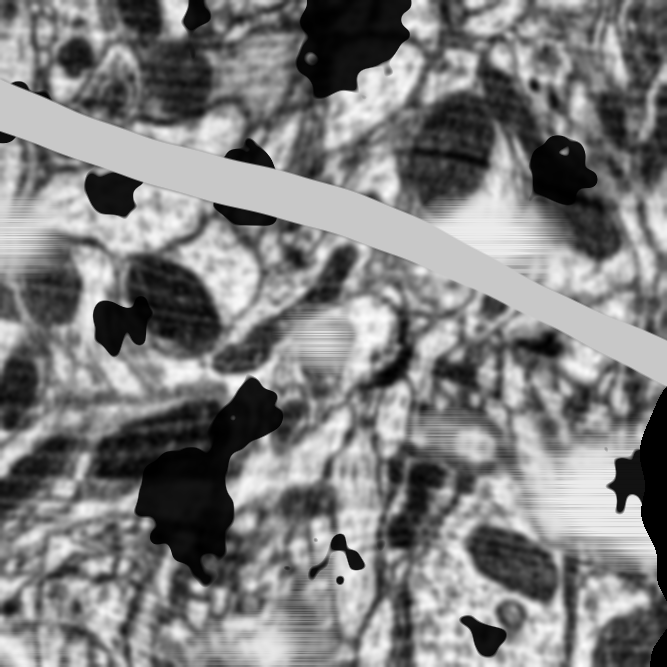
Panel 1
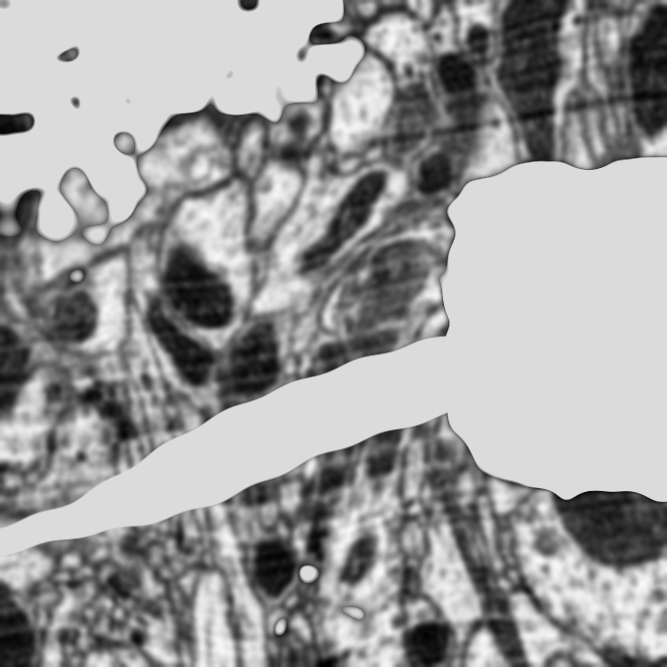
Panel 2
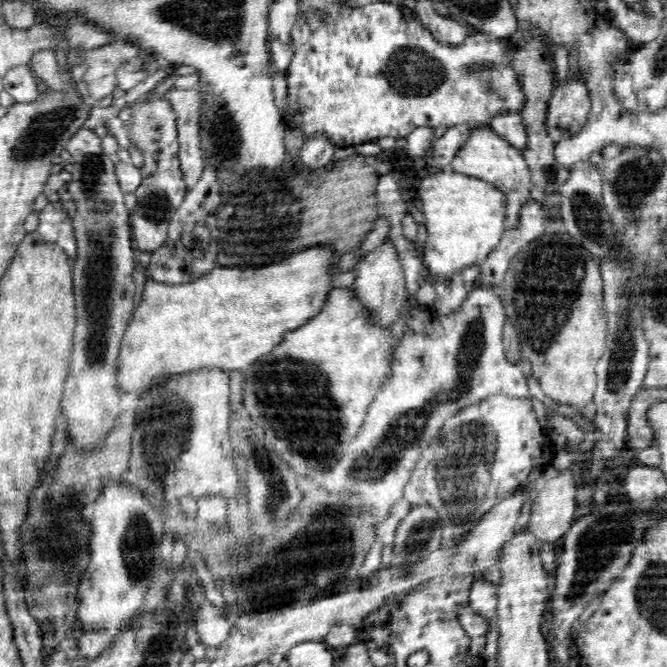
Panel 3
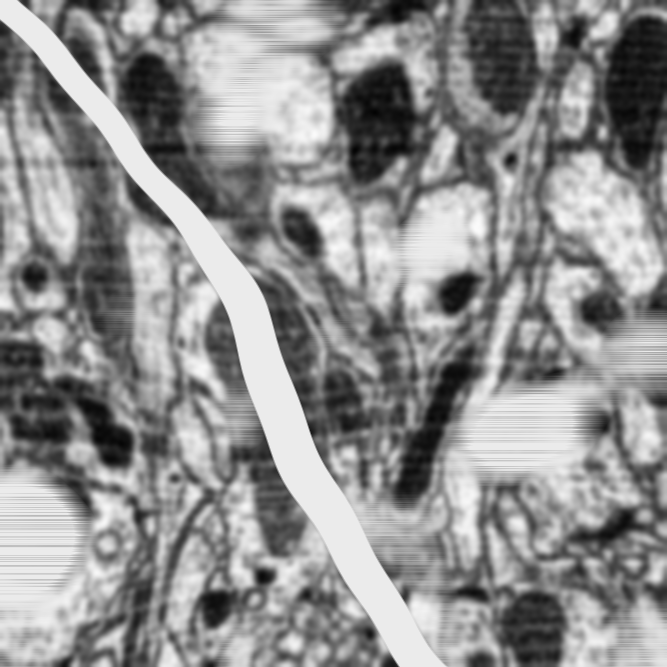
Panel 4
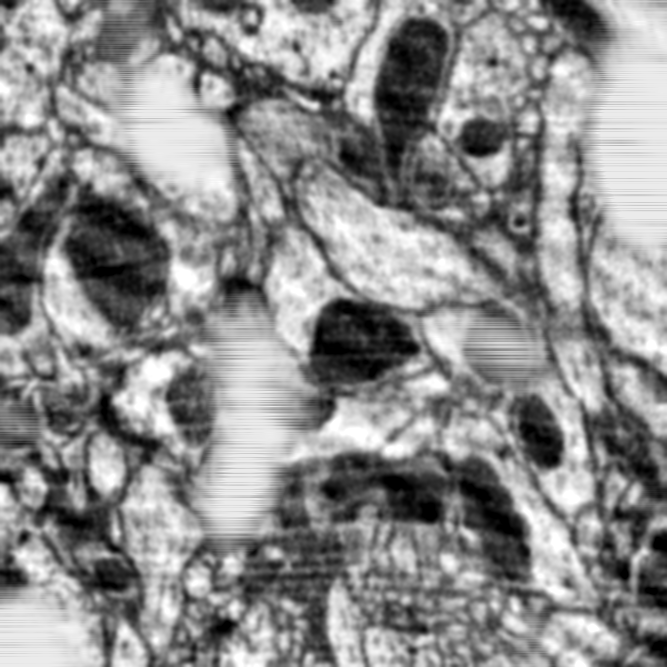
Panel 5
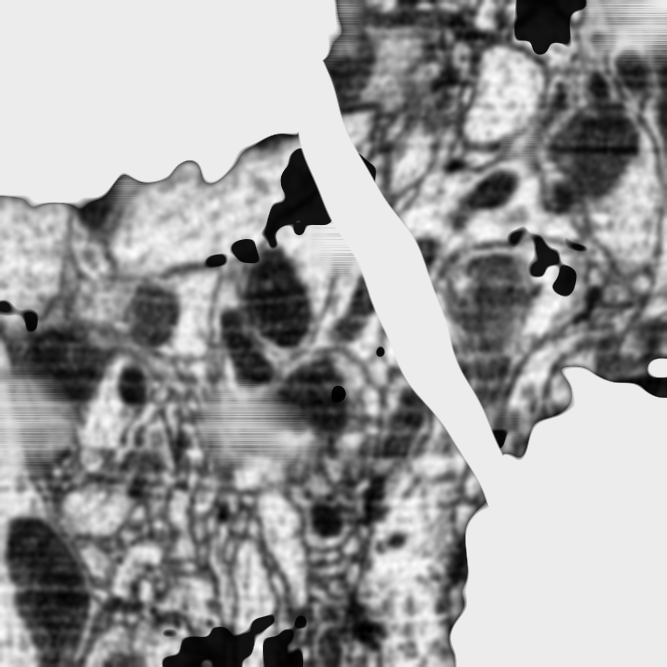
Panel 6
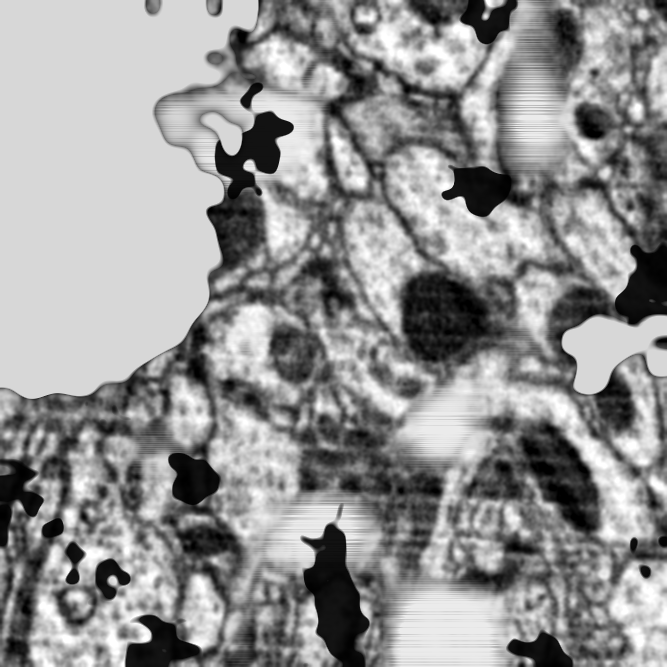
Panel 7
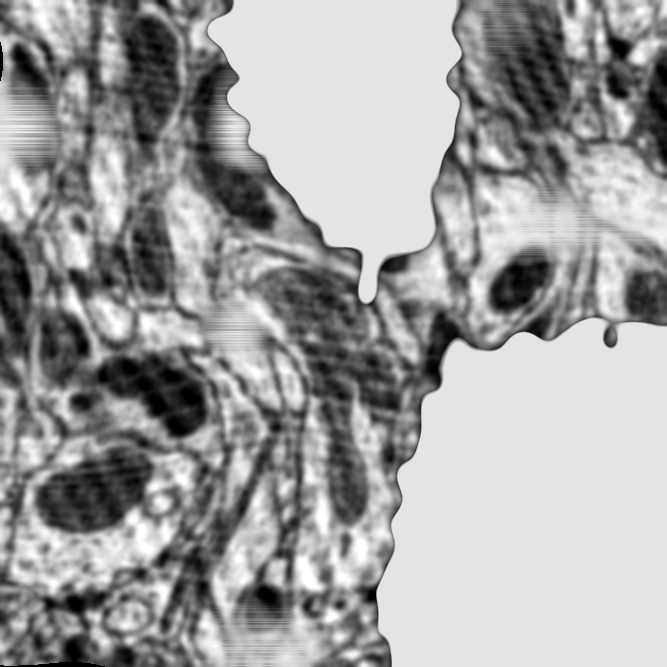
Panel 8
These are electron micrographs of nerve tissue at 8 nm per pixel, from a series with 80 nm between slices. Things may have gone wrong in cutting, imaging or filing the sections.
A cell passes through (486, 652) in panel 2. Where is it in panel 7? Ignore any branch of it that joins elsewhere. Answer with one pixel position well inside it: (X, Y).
(202, 610)

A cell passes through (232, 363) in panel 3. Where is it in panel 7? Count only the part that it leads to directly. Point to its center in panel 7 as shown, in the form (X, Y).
(466, 226)

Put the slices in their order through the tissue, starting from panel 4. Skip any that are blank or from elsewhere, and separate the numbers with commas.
4, 8, 2, 6, 3, 1, 5, 7

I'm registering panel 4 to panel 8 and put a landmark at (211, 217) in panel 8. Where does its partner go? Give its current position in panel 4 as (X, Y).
(162, 243)

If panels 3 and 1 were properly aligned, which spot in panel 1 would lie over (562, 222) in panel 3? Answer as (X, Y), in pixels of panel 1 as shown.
(472, 86)

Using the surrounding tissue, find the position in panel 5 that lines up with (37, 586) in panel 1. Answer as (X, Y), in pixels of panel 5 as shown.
(451, 656)

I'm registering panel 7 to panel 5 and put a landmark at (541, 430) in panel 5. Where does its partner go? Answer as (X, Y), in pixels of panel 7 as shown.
(618, 405)

